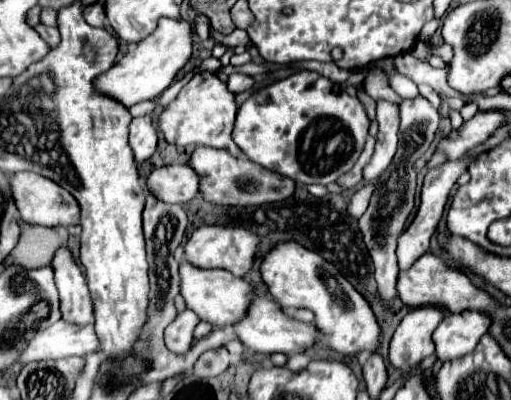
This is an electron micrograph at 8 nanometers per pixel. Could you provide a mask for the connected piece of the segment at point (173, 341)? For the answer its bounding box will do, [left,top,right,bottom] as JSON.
[165,308,199,354]

